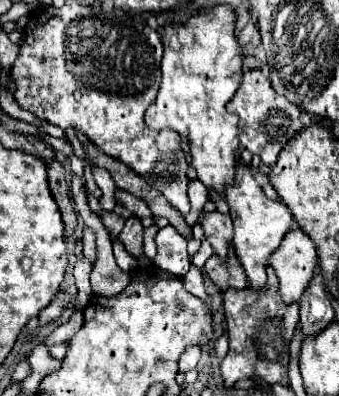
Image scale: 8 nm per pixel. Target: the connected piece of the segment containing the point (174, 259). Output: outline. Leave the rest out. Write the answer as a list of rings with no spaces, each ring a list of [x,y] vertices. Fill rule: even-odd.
[[[169,225],[159,229],[155,243],[157,243],[155,265],[163,267],[165,271],[177,277],[183,277],[191,265],[187,259],[187,241]]]

